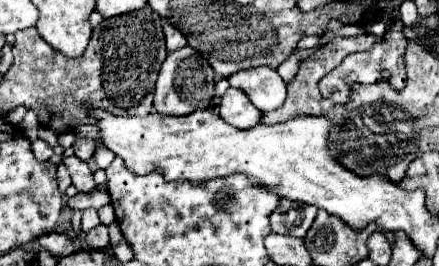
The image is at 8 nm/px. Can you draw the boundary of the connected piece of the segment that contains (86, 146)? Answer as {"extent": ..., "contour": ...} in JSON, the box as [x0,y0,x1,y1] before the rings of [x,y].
{"extent":[73,137,95,163],"contour":[[[87,137],[77,139],[77,141],[73,143],[73,149],[75,149],[75,155],[77,155],[81,161],[89,163],[89,159],[91,159],[93,153],[95,153],[95,141],[93,141],[93,139],[87,139]]]}

